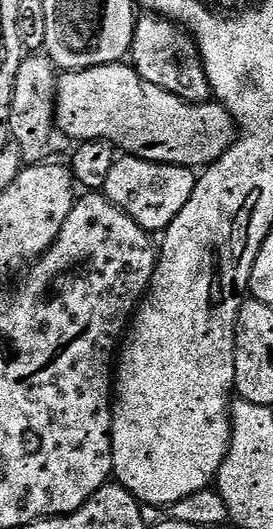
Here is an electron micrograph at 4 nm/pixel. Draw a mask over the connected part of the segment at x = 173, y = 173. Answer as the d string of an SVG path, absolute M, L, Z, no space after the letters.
M134 155L117 158L114 169L110 169L110 177L106 177L106 185L102 194L110 202L120 207L142 229L149 233L163 233L165 229L182 213L182 205L190 201L190 193L194 193L198 175L191 167L179 167L173 163L151 163L138 159Z

